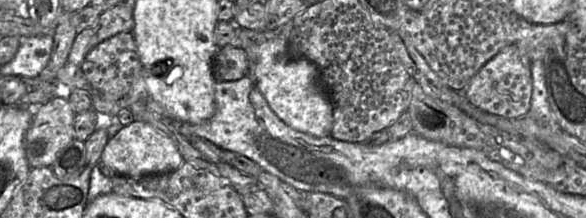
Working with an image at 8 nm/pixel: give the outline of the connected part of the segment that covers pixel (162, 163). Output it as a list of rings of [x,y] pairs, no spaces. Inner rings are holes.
[[[135,121],[123,127],[117,134],[109,139],[101,162],[122,176],[143,177],[152,174],[169,173],[177,170],[185,161],[173,140],[152,125]]]

